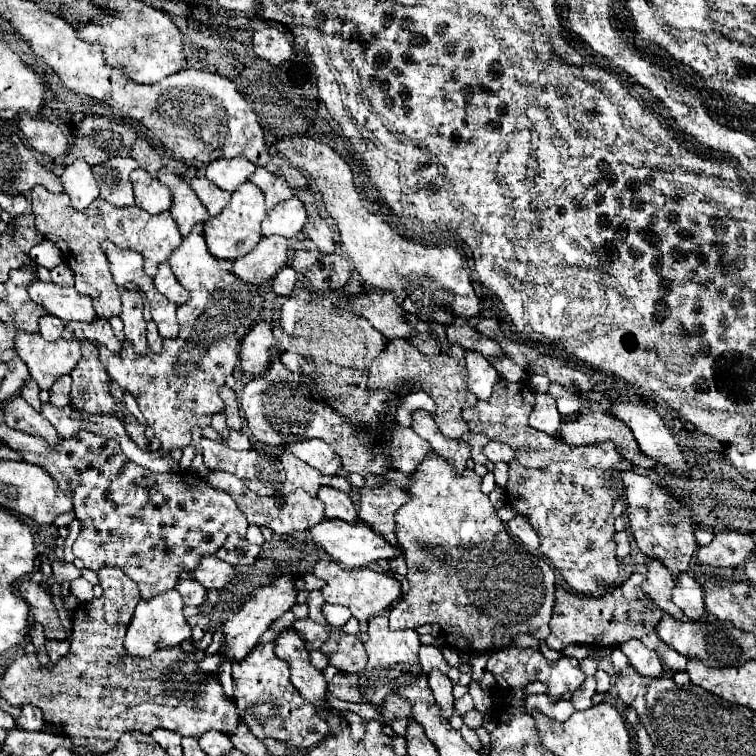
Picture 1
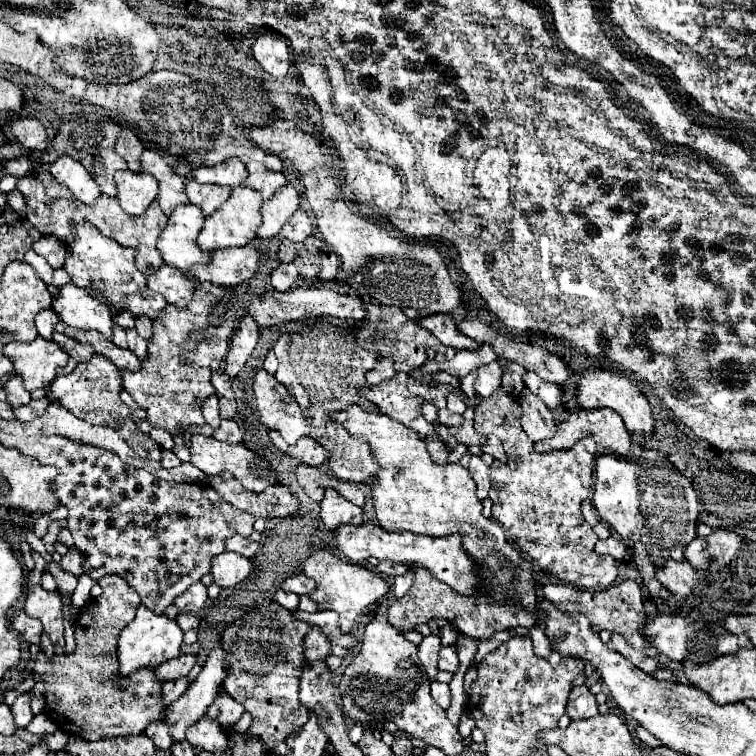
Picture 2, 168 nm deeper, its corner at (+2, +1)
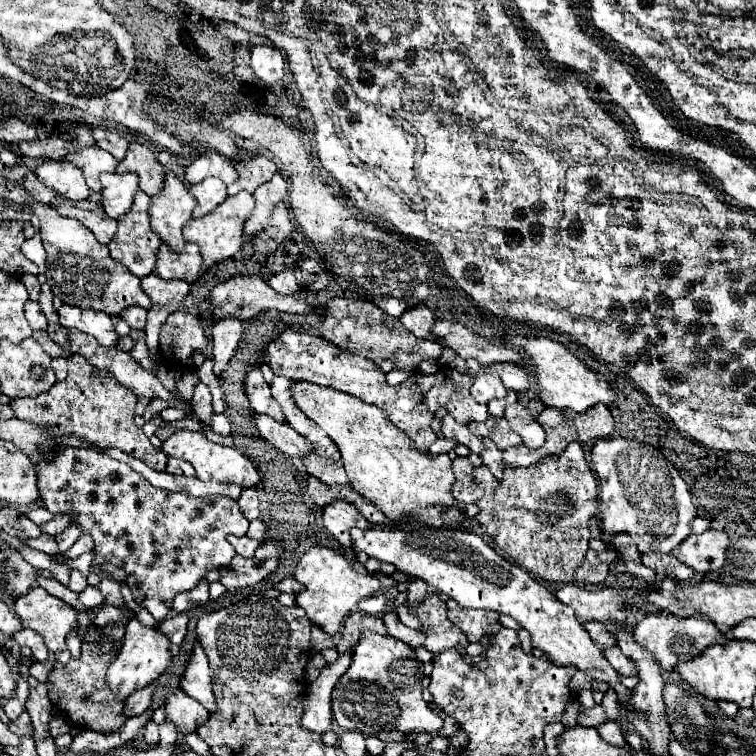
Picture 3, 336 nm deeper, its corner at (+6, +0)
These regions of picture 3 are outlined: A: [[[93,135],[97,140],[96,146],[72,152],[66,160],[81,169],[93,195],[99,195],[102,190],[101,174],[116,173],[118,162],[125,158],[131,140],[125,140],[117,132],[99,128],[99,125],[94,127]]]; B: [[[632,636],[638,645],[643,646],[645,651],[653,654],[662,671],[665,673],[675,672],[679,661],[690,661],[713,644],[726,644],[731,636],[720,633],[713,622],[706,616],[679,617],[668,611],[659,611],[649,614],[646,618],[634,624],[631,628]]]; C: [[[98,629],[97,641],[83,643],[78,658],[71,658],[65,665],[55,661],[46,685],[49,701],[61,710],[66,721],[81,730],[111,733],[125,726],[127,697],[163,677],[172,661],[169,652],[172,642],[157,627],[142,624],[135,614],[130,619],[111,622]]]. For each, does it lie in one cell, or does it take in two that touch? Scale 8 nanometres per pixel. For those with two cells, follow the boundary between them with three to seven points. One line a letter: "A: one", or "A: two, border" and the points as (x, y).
A: two, border (97, 145), (108, 151), (117, 163)
B: one
C: two, border (125, 621), (121, 643), (106, 670), (106, 682), (109, 688), (118, 697), (125, 699)

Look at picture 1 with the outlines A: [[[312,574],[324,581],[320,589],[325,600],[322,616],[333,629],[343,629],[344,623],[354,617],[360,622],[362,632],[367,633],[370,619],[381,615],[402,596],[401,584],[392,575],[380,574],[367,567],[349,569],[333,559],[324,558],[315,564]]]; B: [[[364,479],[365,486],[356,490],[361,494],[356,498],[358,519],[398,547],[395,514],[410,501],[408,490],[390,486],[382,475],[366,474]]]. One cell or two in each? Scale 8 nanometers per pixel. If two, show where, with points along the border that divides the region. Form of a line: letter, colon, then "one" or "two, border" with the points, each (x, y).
A: two, border (325, 603), (344, 605), (352, 616)
B: one

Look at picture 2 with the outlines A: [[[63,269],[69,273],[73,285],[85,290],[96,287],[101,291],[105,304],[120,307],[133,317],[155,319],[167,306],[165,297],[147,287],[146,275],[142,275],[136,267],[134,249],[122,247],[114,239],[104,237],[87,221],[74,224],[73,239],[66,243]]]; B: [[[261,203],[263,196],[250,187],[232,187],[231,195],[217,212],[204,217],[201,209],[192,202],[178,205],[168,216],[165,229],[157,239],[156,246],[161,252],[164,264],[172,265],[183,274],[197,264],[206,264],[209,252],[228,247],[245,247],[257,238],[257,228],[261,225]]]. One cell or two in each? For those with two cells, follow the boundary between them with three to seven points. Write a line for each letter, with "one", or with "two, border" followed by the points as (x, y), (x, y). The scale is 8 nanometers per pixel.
A: one
B: two, border (204, 217), (203, 224), (195, 241), (201, 249), (208, 252)

